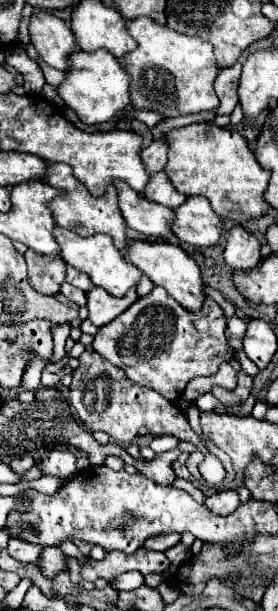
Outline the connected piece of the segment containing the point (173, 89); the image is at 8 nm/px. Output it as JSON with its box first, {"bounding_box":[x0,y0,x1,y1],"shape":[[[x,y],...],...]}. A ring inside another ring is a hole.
{"bounding_box":[120,17,220,117],"shape":[[[138,17],[134,21],[126,21],[128,33],[136,39],[138,47],[130,53],[120,57],[120,63],[126,71],[130,71],[132,85],[130,85],[130,99],[136,109],[150,109],[160,113],[162,117],[180,117],[188,113],[200,113],[200,111],[212,111],[220,105],[216,91],[214,91],[214,79],[218,77],[218,65],[214,59],[212,45],[204,41],[202,37],[188,37],[182,35],[170,27],[158,25],[148,17]]]}

